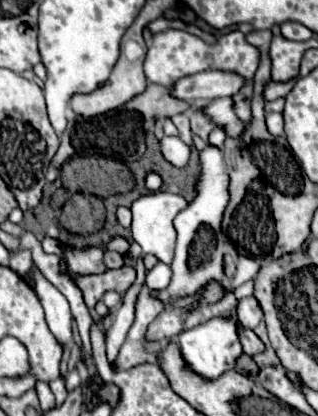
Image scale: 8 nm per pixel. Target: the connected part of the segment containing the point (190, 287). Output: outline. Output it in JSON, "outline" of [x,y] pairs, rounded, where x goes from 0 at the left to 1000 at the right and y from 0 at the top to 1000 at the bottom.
{"outline":[[[651,349],[638,363],[626,363],[626,392],[632,392],[632,416],[613,445],[619,469],[594,488],[594,498],[575,502],[544,531],[544,546],[557,555],[557,589],[538,632],[538,656],[544,656],[538,680],[506,700],[475,700],[475,714],[519,728],[519,738],[538,738],[557,719],[619,709],[651,680],[695,675],[708,661],[701,656],[708,565],[695,555],[695,531],[701,531],[701,507],[720,488],[720,421],[701,392],[701,363],[676,349]]]}

